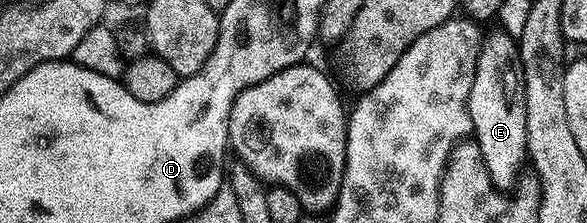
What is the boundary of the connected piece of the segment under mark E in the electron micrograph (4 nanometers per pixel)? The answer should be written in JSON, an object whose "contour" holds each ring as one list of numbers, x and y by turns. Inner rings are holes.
{"contour":[[496,28,480,43,474,84,470,84,468,111,472,121,474,141,482,152,486,172,501,192,509,191,518,180,516,176,528,158,526,132,526,96,520,68,520,47,517,39]]}

